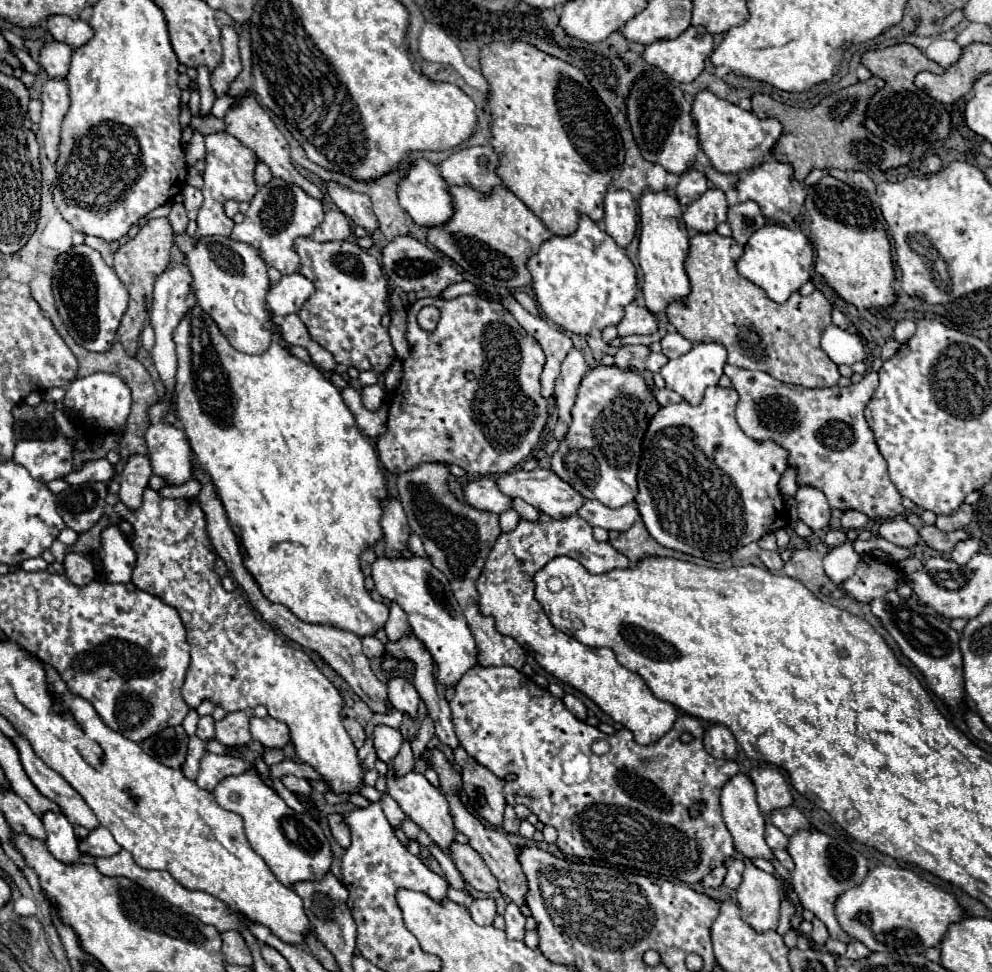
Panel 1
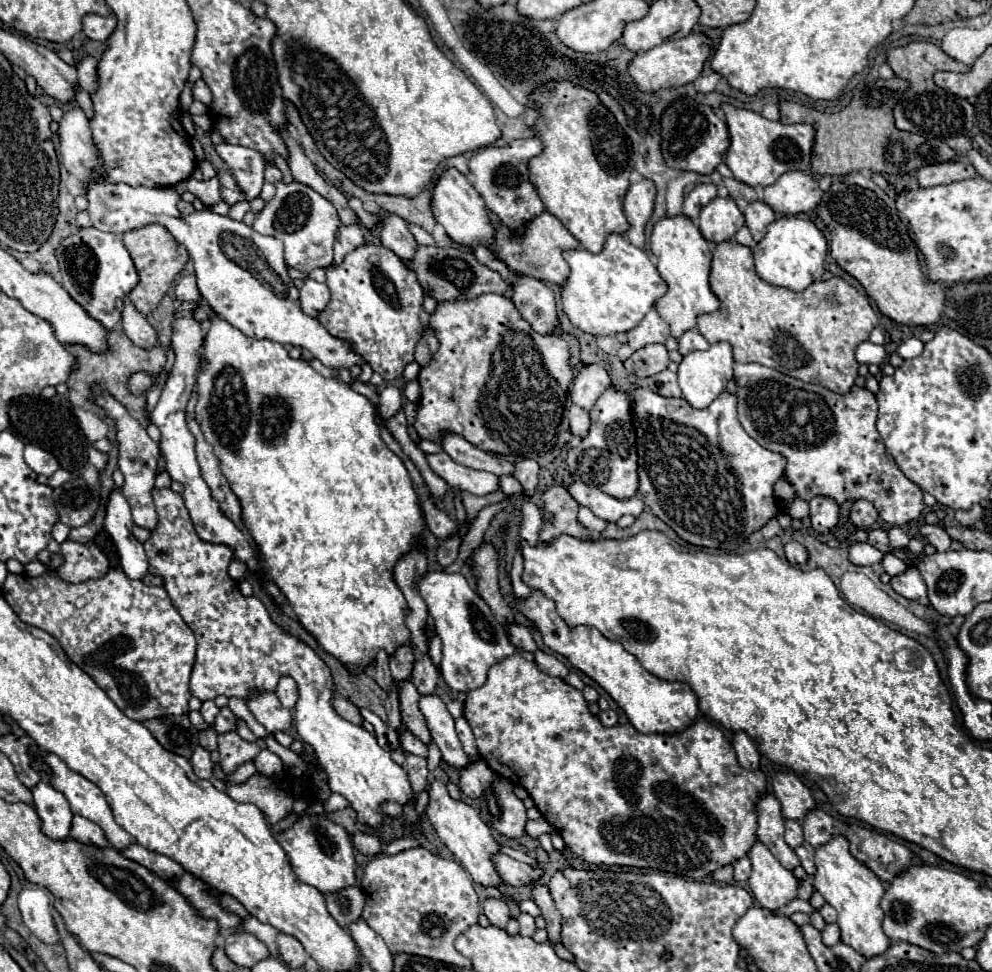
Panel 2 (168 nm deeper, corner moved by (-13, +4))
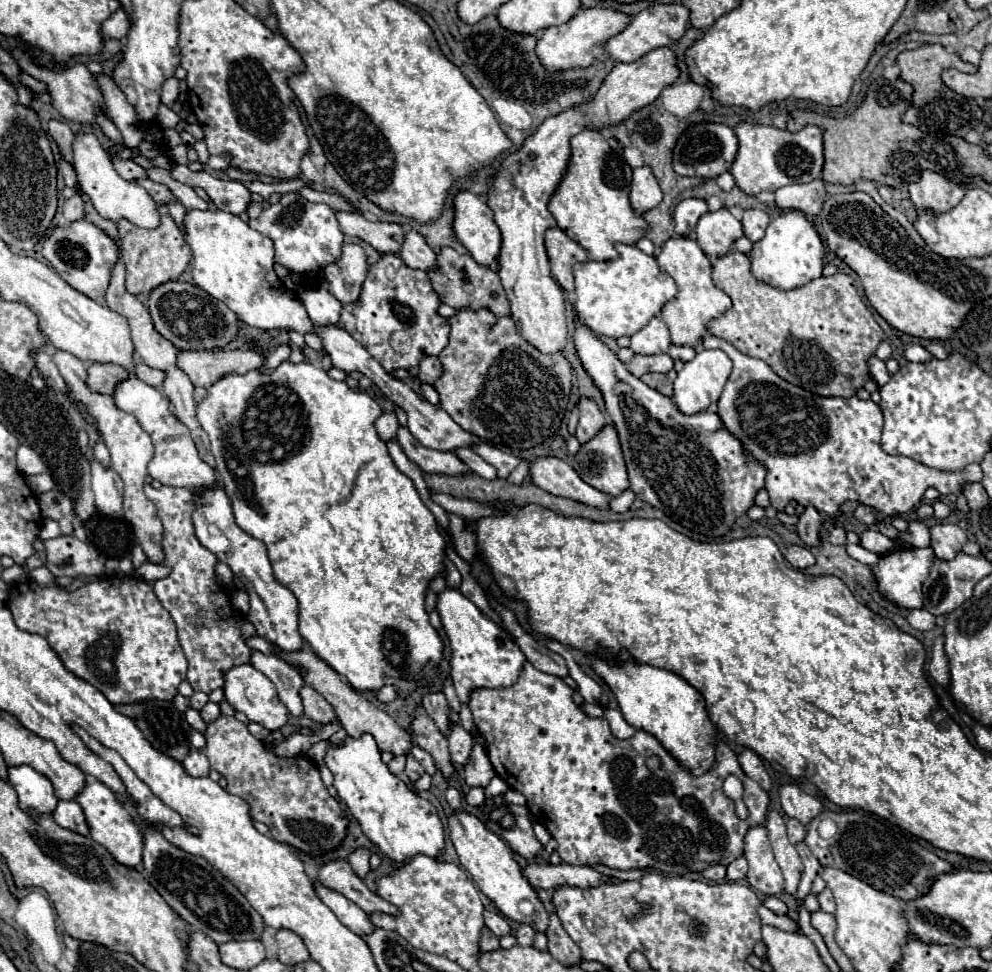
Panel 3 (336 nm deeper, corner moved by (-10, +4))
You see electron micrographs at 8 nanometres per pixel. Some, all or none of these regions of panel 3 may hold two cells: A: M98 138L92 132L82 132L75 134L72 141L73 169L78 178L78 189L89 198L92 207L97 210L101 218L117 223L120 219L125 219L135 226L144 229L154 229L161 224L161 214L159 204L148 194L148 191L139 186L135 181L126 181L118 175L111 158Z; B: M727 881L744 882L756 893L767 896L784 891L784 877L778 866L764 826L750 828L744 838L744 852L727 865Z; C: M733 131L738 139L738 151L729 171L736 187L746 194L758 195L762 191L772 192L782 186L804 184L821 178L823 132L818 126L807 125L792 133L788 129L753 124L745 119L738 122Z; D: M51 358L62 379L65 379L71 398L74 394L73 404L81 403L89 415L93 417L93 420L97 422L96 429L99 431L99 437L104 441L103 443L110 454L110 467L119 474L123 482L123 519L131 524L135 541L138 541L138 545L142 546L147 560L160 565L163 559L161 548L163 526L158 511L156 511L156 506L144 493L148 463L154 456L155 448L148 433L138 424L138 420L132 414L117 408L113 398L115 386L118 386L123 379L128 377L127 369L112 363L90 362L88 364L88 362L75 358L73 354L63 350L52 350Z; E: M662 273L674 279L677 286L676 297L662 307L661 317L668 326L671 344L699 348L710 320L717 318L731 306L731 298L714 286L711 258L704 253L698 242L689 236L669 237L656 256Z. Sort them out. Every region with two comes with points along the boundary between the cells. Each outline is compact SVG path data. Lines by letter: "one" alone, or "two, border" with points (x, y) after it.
A: one
B: two, border (743, 854), (748, 866), (746, 879)
C: one
D: two, border (88, 364), (86, 367), (86, 385), (95, 392), (106, 393), (112, 396)
E: one

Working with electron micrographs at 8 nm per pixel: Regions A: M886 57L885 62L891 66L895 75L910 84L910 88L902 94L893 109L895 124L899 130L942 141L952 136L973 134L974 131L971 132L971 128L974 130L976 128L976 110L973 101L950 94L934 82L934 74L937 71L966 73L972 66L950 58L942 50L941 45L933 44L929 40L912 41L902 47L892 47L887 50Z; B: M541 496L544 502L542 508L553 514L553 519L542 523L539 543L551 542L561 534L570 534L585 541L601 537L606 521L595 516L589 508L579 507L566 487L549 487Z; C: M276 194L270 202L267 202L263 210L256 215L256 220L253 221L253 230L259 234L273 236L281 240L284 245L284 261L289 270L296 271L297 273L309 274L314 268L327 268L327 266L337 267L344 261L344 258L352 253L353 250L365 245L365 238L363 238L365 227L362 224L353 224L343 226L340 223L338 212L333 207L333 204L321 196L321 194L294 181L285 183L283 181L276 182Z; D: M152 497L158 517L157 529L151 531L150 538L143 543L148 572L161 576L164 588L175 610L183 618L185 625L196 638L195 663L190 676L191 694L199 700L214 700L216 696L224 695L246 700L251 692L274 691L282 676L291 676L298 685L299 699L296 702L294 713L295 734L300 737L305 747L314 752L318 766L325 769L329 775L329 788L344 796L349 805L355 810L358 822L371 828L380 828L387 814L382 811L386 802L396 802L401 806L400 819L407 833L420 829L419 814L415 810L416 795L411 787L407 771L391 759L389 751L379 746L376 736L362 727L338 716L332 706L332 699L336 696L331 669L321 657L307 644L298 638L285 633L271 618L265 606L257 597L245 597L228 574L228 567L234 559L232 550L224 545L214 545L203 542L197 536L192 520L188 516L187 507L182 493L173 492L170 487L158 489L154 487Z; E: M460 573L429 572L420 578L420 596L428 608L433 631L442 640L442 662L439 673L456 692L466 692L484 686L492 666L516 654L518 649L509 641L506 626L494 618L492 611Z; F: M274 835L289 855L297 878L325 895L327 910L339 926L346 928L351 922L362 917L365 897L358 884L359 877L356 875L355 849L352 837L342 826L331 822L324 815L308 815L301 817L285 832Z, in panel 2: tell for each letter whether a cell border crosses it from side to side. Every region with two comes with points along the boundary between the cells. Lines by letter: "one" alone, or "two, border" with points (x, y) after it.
A: one
B: two, border (579, 507), (576, 520), (591, 537)
C: two, border (342, 225), (335, 234), (331, 264)
D: one
E: one
F: two, border (357, 884), (339, 889), (336, 892), (324, 894)

